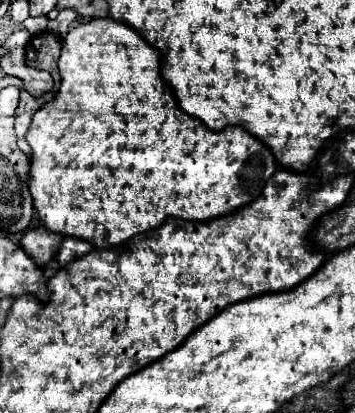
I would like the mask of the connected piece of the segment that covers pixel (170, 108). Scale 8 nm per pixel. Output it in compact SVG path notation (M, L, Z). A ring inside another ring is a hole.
M110 17L104 19L90 19L82 21L80 25L72 27L62 45L62 53L58 59L58 69L62 77L62 85L56 93L56 97L50 103L44 103L38 113L34 113L30 131L26 135L28 145L32 147L32 165L30 165L30 195L34 197L34 209L38 211L38 217L42 219L44 227L62 233L62 235L74 235L80 239L86 239L94 243L96 247L114 247L128 239L132 239L138 233L150 231L164 223L166 217L178 217L184 221L206 221L214 217L222 217L226 213L232 213L240 209L242 205L252 203L264 189L266 181L274 171L278 169L278 161L274 159L274 153L270 147L266 147L258 137L250 135L242 127L224 127L222 131L210 131L200 119L194 119L186 115L172 93L172 87L162 79L162 53L158 53L154 47L150 47L130 25L114 21Z

